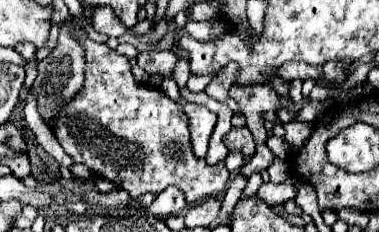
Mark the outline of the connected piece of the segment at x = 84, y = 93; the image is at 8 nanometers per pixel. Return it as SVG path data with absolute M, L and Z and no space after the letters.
M81 37L85 47L85 85L73 103L57 115L55 137L73 157L75 163L87 165L95 175L113 181L133 199L153 191L161 193L169 185L177 185L189 205L215 197L226 189L230 173L225 163L209 165L203 157L193 155L187 117L161 89L135 83L131 63L117 55L105 43Z

